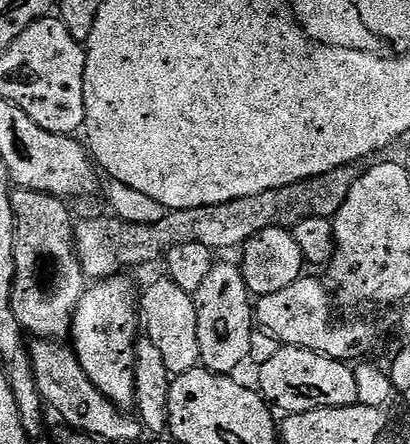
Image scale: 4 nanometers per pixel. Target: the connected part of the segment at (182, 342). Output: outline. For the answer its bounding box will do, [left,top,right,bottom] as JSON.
[142,276,200,375]

